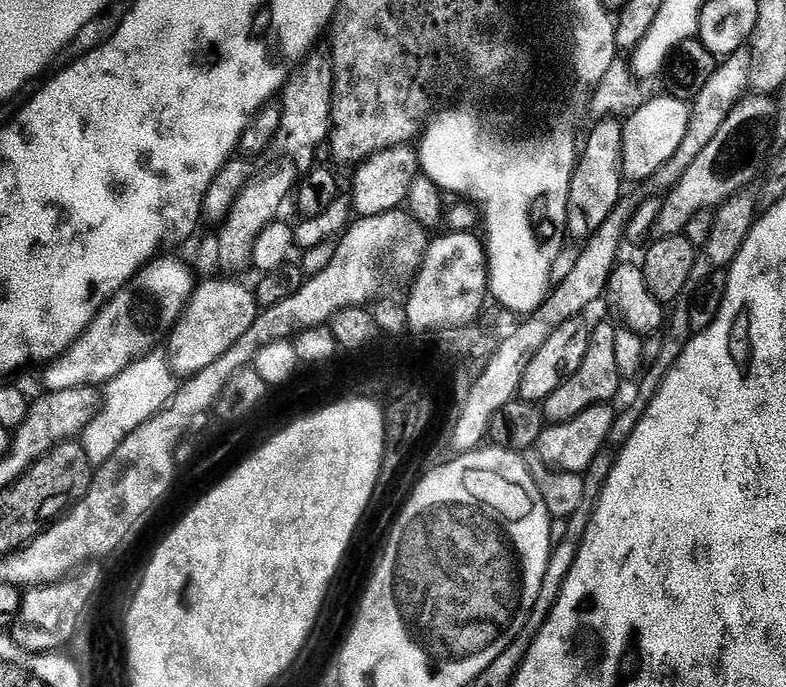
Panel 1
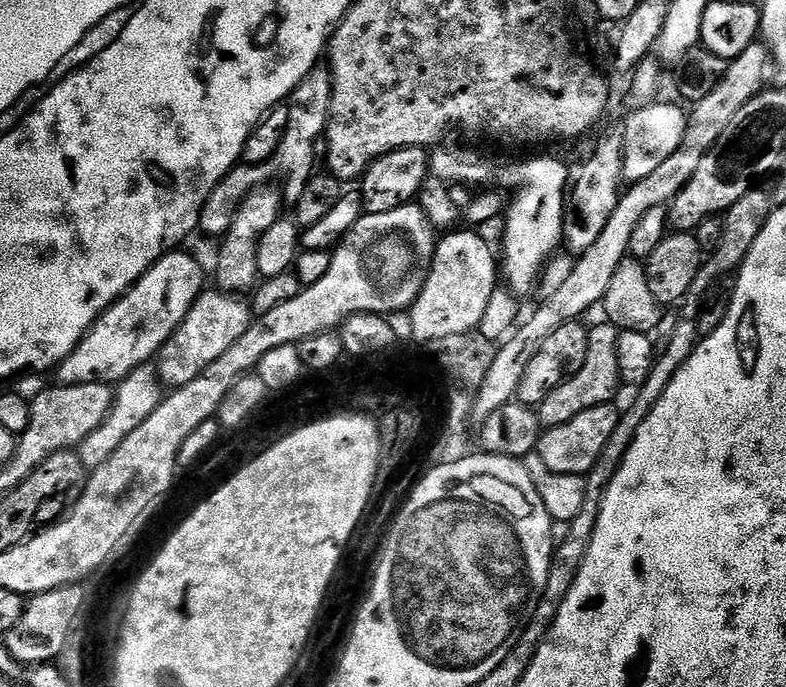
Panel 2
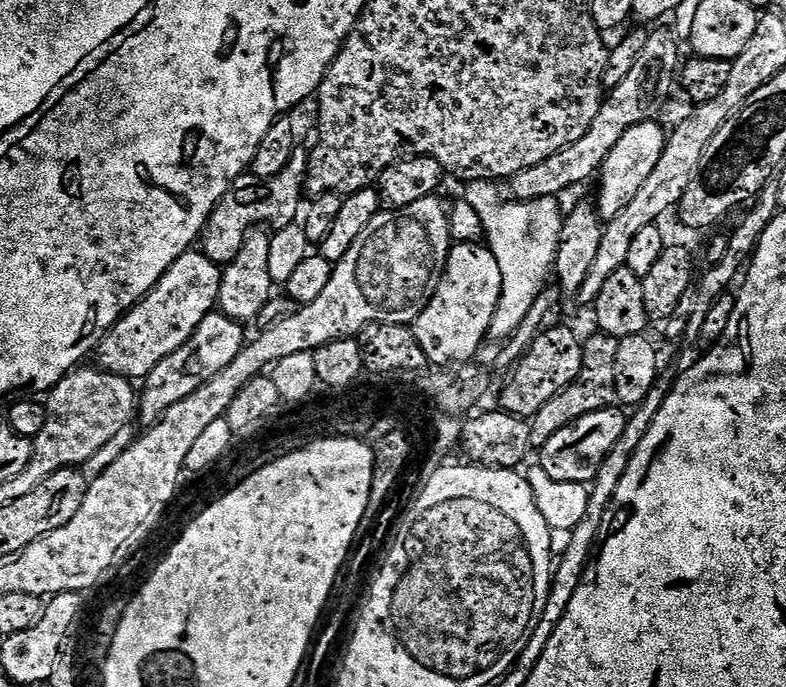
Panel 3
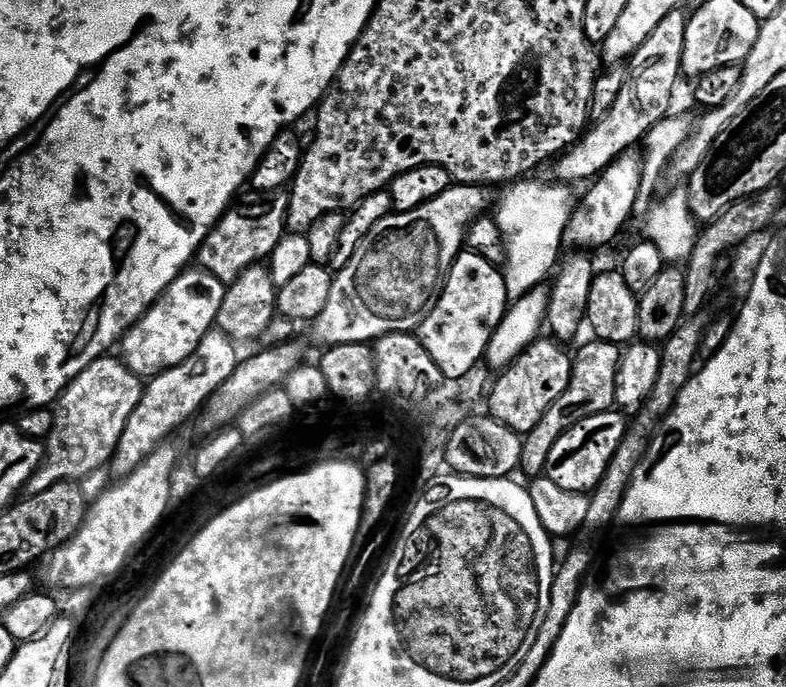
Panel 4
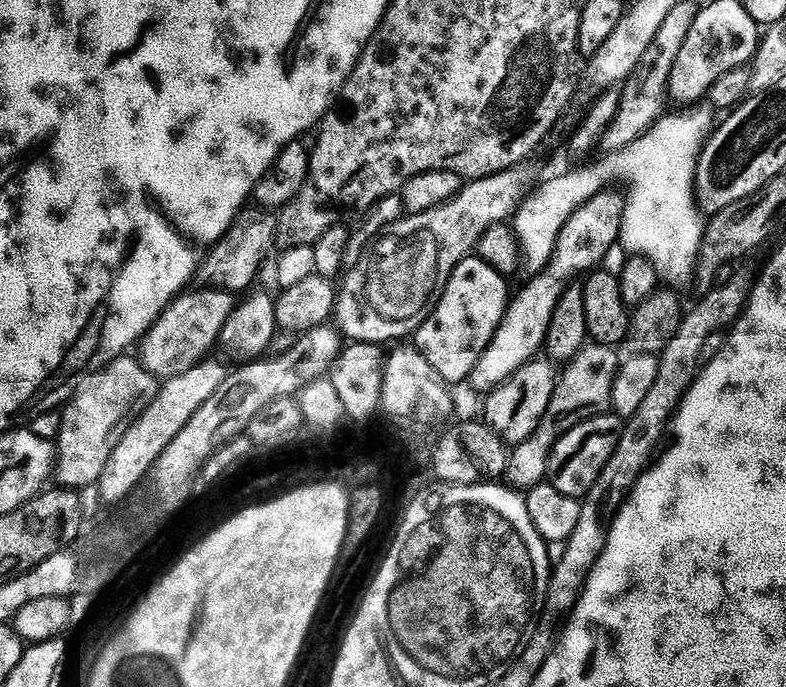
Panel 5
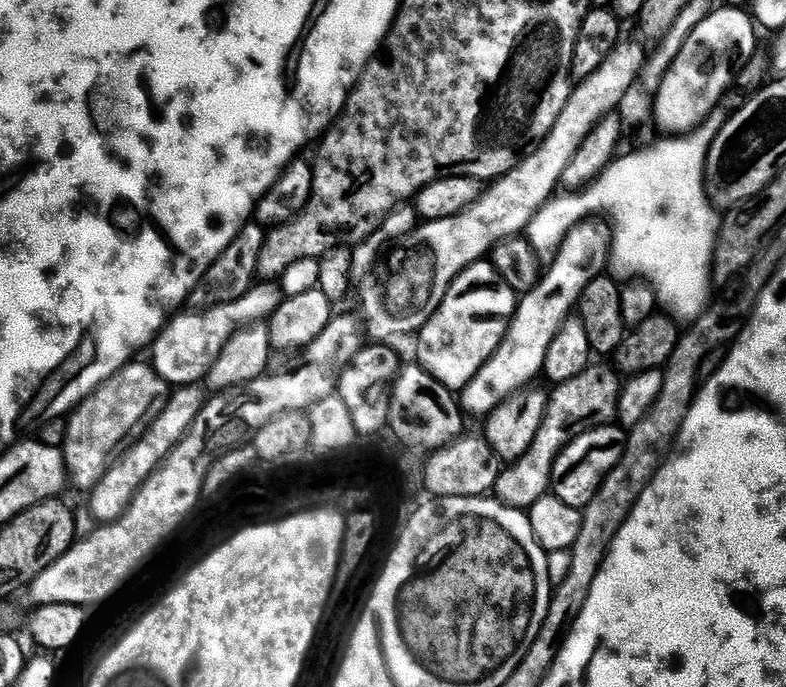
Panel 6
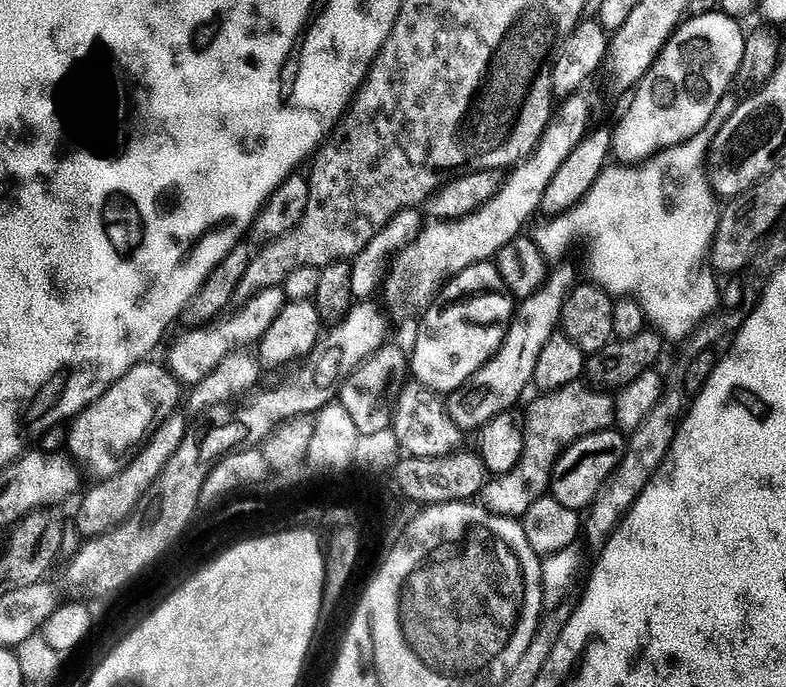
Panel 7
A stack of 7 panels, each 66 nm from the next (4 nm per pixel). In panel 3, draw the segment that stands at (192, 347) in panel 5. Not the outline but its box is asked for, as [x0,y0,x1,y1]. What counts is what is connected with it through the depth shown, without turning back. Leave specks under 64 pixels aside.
[98,250,221,382]

